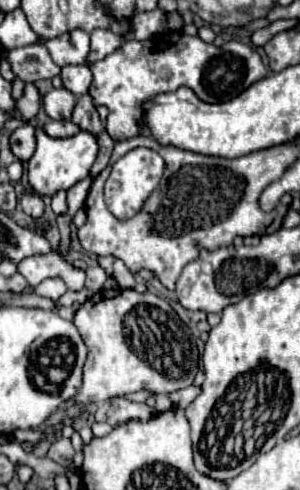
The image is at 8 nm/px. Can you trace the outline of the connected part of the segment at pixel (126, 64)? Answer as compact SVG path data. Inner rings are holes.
M74 29L56 39L48 39L44 45L56 65L72 63L90 67L94 79L88 95L92 97L96 107L108 107L106 129L114 141L128 139L140 131L138 121L144 115L140 105L152 95L176 91L178 87L190 87L194 89L194 93L198 93L198 97L202 97L202 101L228 101L230 97L236 97L238 93L242 93L242 89L248 89L254 81L266 75L266 67L258 51L250 45L244 45L240 41L228 41L224 47L216 47L212 43L204 43L198 35L188 35L184 31L160 33L154 39L142 43L130 39L126 41L126 45L122 45L122 49L94 63L88 61L90 39L88 35L84 35L82 29Z

